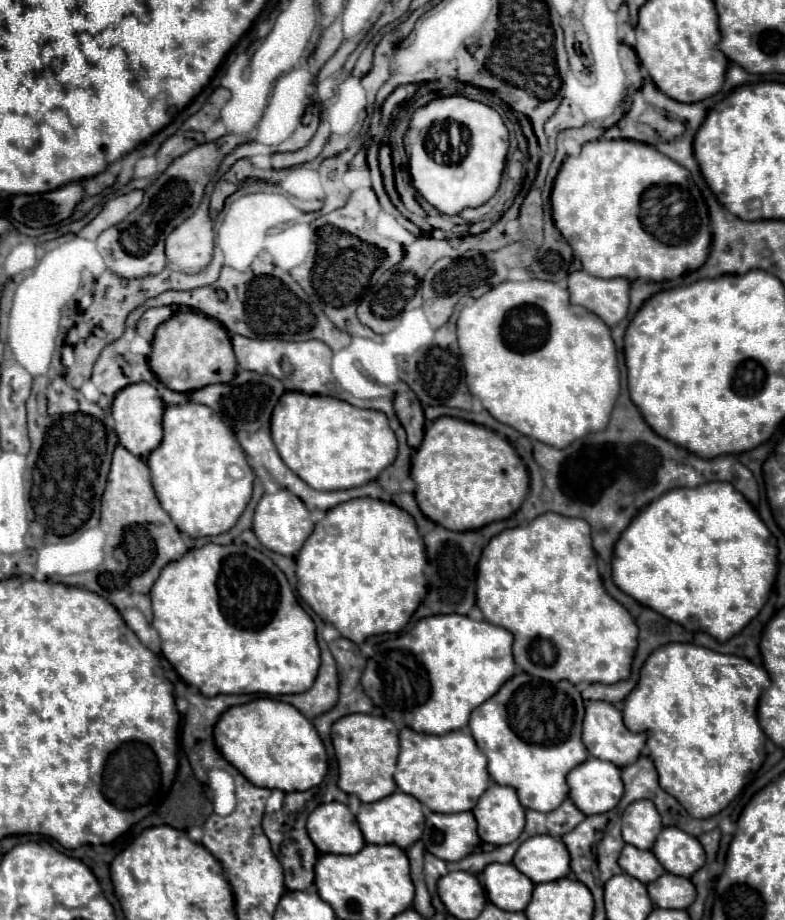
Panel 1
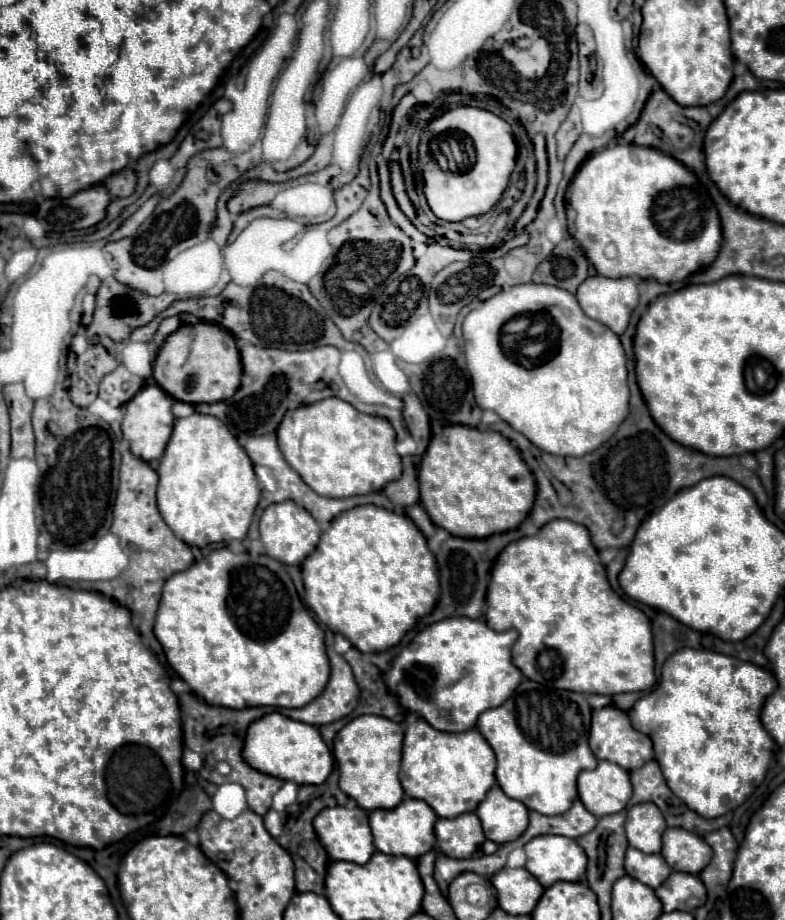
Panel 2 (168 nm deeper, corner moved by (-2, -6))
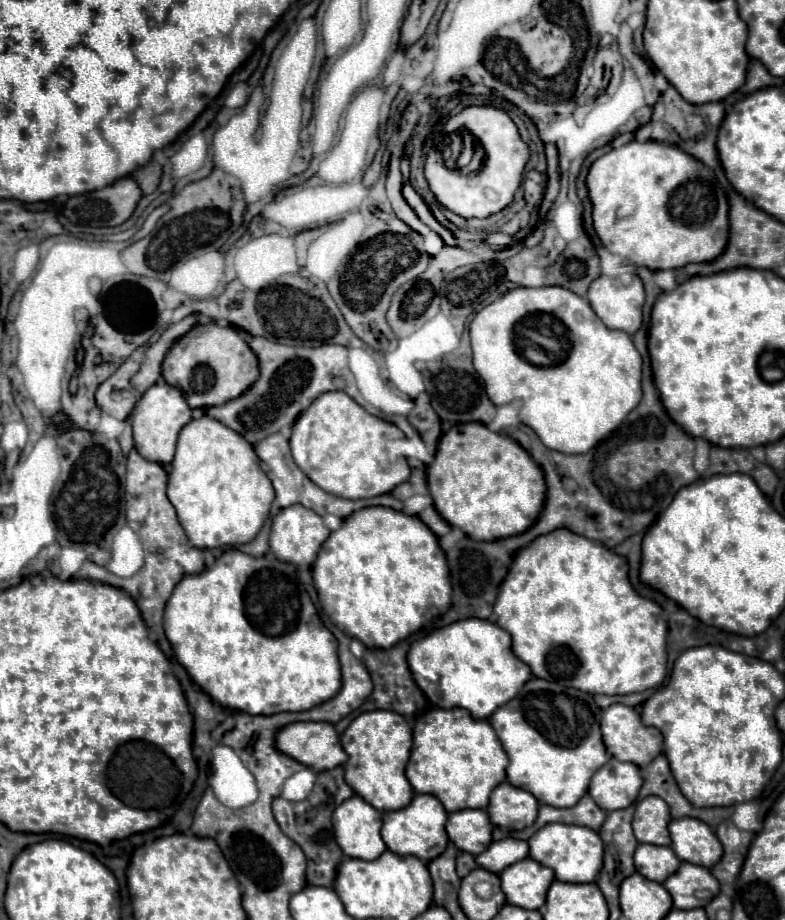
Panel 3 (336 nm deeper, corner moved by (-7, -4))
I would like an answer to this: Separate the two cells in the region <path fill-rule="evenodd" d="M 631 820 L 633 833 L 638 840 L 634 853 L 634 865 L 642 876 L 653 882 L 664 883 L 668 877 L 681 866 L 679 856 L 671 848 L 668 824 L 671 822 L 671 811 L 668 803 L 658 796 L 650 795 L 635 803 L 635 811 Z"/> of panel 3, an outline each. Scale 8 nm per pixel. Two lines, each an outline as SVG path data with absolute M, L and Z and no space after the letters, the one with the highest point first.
M653 795L639 799L633 815L631 824L638 843L671 847L668 830L671 811L665 800Z
M638 843L633 859L637 872L653 882L664 883L681 866L679 856L669 846Z

